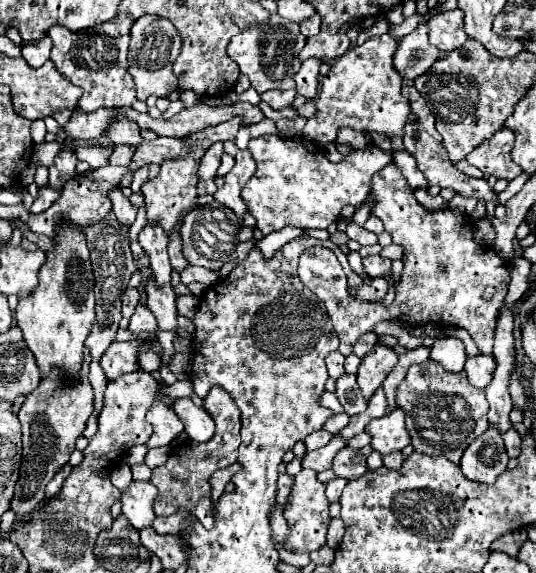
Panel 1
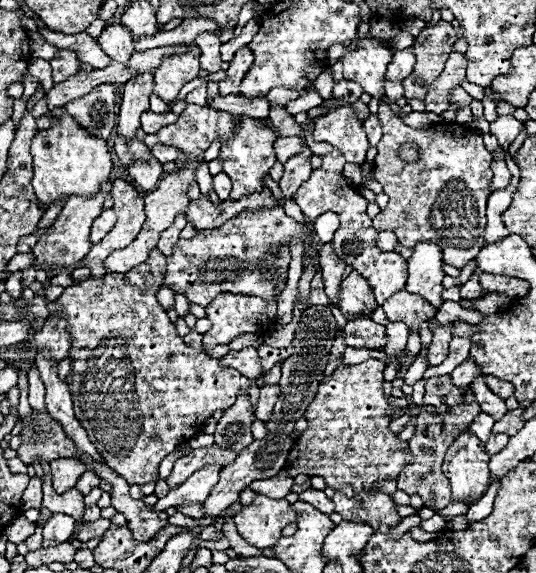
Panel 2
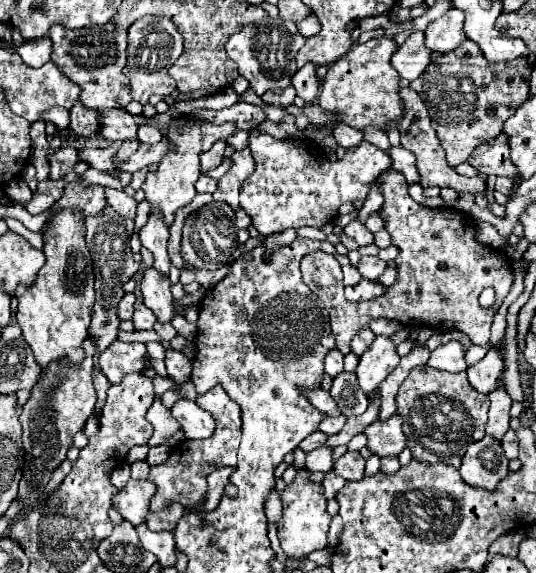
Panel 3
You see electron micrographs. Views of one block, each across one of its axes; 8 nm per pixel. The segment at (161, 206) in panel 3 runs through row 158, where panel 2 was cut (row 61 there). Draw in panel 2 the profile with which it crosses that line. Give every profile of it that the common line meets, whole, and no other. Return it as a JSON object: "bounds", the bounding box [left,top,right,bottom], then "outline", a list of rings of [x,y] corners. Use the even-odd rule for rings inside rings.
{"bounds":[154,48,200,102],"outline":[[[190,48],[184,54],[168,56],[168,60],[162,60],[160,68],[154,72],[154,94],[164,102],[176,100],[180,88],[198,76],[198,58],[200,52],[196,48]]]}

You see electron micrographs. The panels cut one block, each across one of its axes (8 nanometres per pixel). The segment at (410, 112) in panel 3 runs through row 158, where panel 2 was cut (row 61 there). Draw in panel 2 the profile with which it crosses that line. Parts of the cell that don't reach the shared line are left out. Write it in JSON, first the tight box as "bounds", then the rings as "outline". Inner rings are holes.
{"bounds":[404,22,458,100],"outline":[[[440,22],[438,26],[426,26],[414,42],[416,66],[404,80],[404,96],[424,100],[428,86],[444,70],[444,62],[454,50],[458,34],[452,24]]]}

